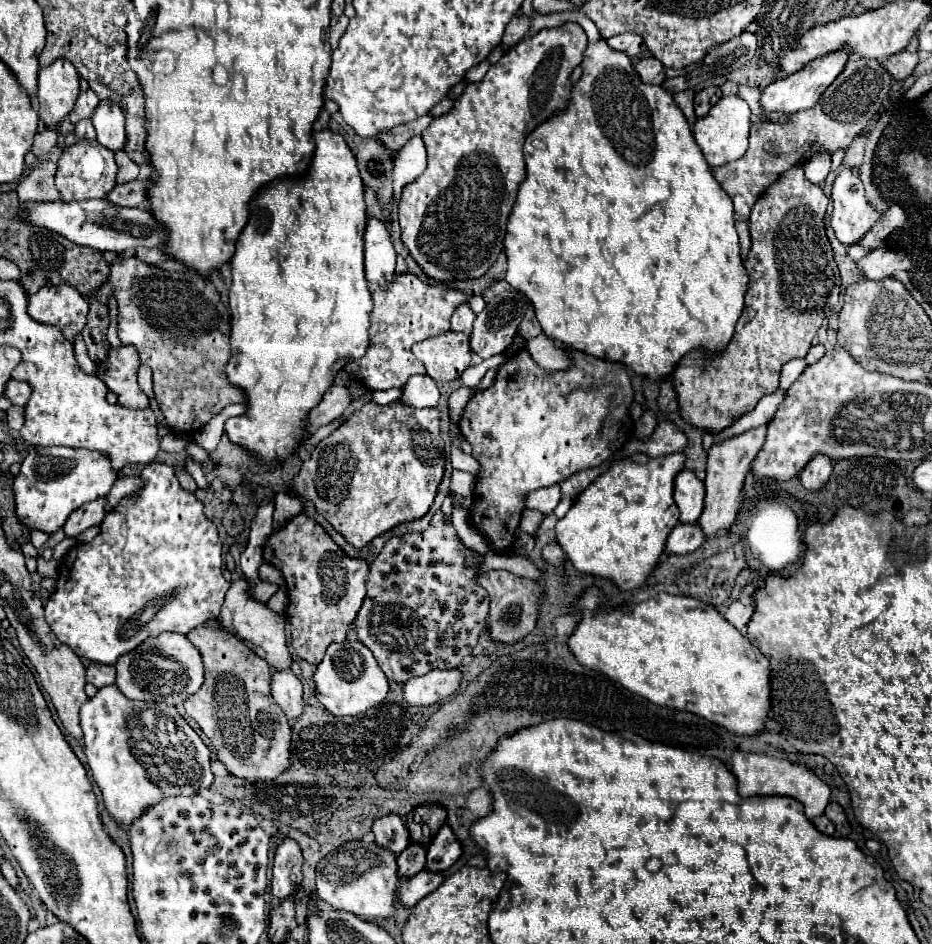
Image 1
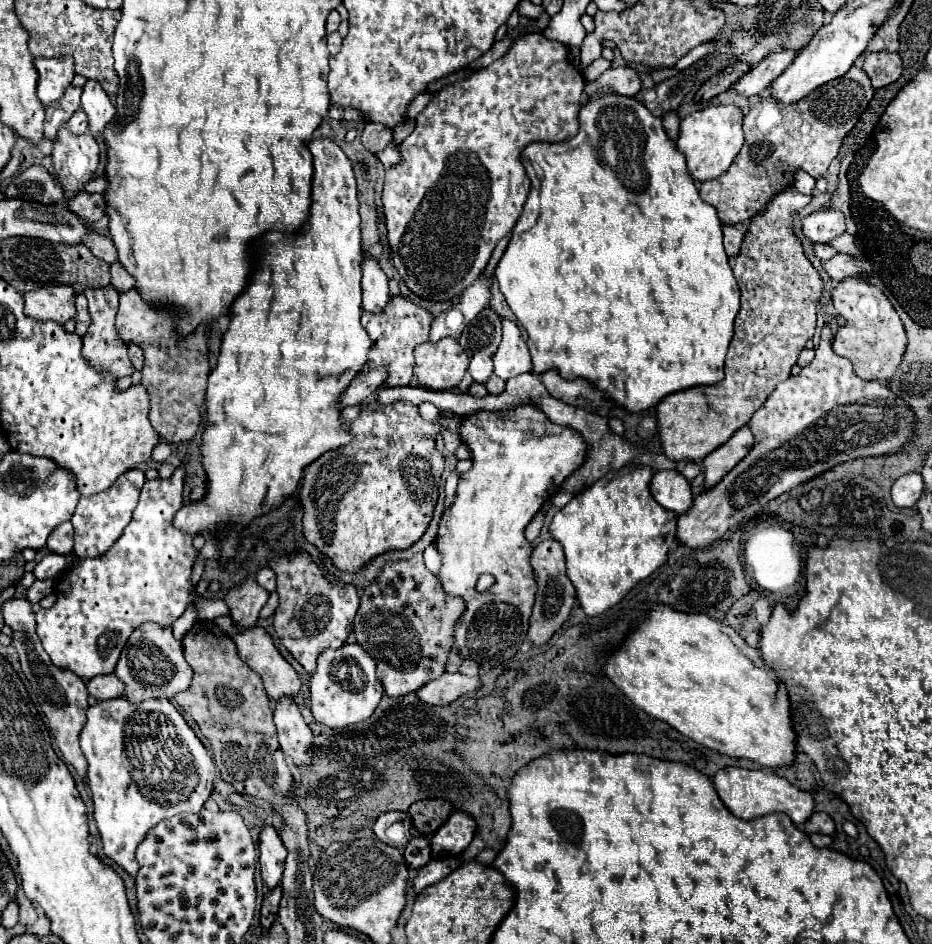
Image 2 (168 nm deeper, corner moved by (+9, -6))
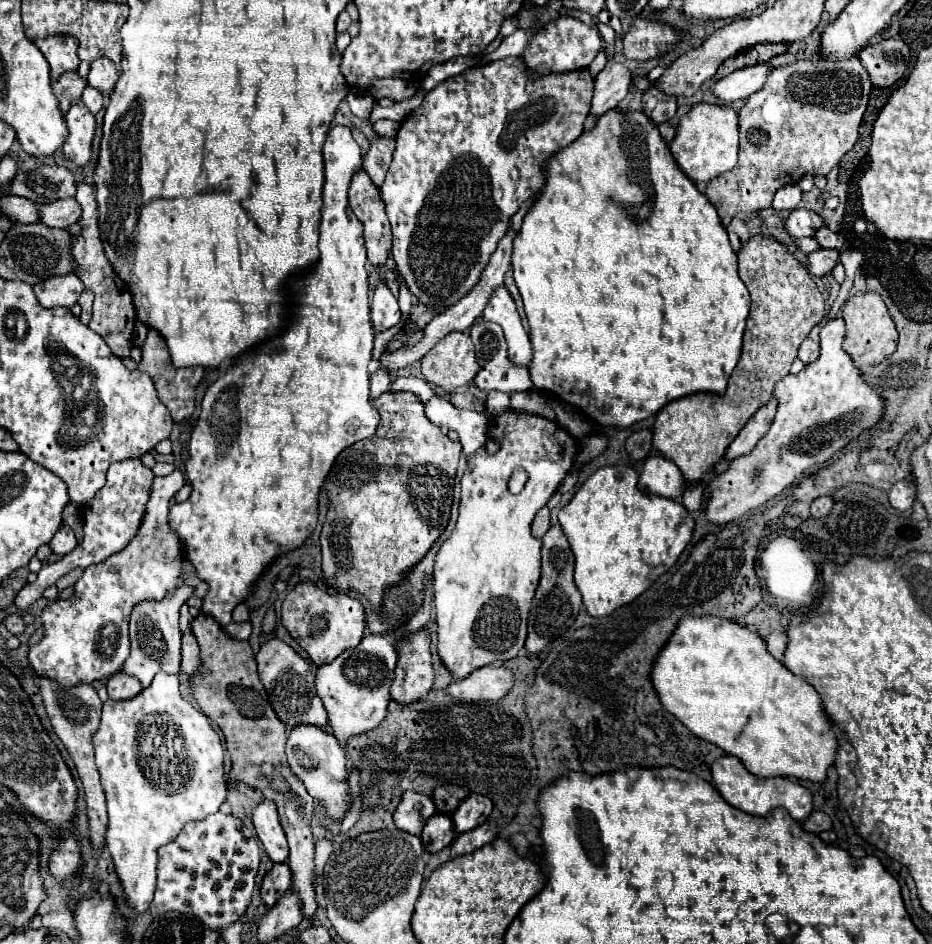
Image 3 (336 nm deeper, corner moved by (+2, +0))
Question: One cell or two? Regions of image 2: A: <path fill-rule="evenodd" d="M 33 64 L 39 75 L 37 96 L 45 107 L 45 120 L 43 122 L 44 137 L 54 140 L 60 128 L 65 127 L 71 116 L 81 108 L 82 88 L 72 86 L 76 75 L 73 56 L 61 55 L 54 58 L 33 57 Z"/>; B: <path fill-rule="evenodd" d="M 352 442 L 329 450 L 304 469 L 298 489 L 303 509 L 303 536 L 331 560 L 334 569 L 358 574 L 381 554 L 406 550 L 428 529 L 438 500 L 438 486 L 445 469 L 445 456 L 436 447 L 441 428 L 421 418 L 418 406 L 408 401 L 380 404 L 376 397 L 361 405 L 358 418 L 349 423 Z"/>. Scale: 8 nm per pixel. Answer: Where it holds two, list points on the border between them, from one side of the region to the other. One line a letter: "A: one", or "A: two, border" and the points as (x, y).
A: two, border (70, 84), (58, 99), (45, 107)
B: one

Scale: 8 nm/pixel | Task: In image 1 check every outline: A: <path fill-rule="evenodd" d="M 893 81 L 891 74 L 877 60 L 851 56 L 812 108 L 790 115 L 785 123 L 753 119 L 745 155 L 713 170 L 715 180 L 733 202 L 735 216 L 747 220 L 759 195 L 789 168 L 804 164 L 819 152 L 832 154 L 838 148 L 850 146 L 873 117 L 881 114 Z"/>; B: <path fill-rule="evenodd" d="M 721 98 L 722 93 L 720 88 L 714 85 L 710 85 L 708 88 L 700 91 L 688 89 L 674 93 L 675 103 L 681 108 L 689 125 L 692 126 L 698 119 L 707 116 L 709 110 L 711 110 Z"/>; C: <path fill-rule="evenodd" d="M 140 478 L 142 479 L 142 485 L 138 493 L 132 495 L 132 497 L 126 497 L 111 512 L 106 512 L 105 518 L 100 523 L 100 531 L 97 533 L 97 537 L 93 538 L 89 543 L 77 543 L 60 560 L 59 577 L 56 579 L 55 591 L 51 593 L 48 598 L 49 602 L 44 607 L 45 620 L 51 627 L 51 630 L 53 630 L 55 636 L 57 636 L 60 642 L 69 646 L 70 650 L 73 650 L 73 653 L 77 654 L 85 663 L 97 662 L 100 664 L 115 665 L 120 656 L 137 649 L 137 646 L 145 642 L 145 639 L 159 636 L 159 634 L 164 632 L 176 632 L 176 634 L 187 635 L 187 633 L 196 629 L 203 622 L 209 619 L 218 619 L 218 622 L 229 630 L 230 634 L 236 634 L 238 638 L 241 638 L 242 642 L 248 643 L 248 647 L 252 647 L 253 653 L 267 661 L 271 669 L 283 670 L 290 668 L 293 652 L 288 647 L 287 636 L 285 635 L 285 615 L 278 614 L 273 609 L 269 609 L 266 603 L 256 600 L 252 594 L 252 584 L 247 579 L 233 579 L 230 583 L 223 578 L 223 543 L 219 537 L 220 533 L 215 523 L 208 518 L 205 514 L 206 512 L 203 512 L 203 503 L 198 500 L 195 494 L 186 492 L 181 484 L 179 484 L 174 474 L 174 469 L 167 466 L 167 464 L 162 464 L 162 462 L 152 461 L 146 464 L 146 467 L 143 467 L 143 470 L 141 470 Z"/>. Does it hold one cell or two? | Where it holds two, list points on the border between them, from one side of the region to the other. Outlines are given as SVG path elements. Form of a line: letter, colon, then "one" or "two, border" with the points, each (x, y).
A: one
B: two, border (696, 91), (693, 94), (693, 111), (697, 119)
C: two, border (230, 583), (223, 598), (218, 618)

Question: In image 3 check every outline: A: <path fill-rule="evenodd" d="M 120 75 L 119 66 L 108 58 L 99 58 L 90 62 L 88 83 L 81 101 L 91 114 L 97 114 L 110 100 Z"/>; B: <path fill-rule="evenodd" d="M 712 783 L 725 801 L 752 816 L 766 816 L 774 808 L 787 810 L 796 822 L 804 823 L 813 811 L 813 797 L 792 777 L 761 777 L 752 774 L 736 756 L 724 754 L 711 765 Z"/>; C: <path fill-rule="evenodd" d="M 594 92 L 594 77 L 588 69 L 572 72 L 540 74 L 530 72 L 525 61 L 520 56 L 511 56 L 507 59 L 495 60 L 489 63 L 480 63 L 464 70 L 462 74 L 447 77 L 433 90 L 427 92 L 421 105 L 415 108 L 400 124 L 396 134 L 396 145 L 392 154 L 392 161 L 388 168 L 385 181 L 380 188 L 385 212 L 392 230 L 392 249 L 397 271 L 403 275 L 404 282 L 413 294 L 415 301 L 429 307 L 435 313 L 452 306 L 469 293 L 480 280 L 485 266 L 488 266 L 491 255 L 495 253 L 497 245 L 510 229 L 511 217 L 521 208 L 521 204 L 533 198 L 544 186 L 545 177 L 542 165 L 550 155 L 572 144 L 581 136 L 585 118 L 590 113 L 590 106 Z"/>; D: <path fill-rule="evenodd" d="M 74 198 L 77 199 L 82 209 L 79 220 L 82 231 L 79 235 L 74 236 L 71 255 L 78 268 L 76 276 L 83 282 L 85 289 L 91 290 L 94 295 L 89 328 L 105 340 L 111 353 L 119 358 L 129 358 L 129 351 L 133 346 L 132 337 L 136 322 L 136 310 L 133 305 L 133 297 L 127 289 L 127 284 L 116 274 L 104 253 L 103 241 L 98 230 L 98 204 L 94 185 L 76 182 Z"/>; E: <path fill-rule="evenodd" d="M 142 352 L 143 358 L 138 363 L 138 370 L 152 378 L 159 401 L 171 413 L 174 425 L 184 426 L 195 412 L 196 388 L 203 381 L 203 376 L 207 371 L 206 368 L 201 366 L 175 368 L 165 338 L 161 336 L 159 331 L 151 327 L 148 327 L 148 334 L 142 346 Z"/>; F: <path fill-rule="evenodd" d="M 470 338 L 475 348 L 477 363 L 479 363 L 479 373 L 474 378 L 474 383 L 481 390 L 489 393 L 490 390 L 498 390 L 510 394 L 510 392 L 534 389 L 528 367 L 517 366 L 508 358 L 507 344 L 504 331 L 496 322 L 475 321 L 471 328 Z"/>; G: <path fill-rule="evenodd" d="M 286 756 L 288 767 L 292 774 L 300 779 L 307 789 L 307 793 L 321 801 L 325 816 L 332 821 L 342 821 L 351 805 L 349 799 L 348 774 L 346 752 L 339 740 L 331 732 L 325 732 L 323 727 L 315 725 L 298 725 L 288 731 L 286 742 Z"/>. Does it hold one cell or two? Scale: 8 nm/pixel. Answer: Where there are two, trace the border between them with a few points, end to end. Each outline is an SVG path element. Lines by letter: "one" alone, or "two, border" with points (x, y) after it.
A: two, border (88, 86), (94, 87), (107, 101)
B: one
C: one
D: one
E: one
F: one
G: one

